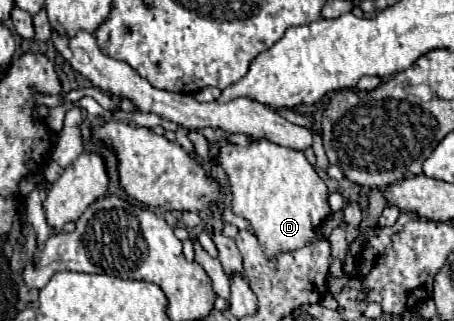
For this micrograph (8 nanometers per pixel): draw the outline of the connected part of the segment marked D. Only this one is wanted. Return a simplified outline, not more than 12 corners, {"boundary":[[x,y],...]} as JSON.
{"boundary":[[220,147],[232,211],[268,259],[322,239],[328,189],[302,151]]}

